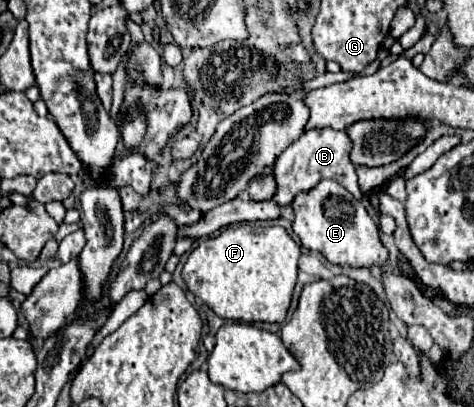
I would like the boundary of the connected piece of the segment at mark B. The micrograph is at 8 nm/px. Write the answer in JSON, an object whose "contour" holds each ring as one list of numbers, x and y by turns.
{"contour":[[331,129,305,131,293,145,289,145,279,155,279,159,273,167,273,177,275,177,277,191,271,197,271,201,277,203,279,207,287,207,297,193,313,189,321,179,335,179,343,187,347,187,353,193,355,199,362,200,365,198,357,187,355,165,347,159,347,147,351,147,351,143,347,143,347,133,345,131,331,131]]}

